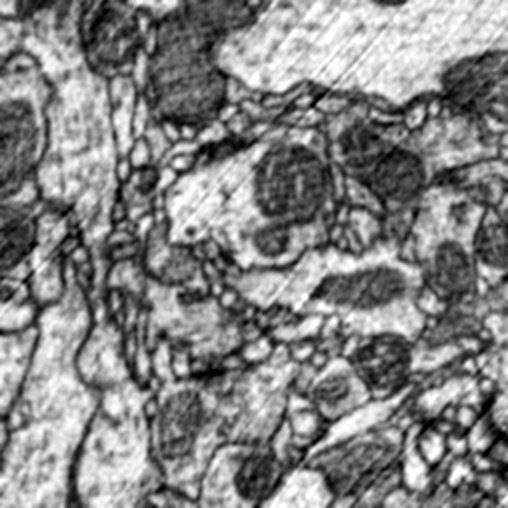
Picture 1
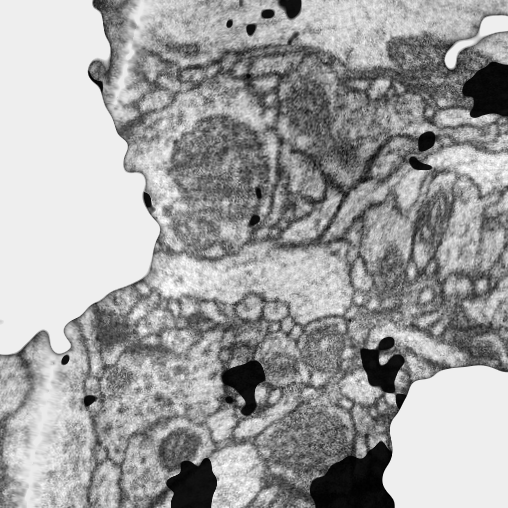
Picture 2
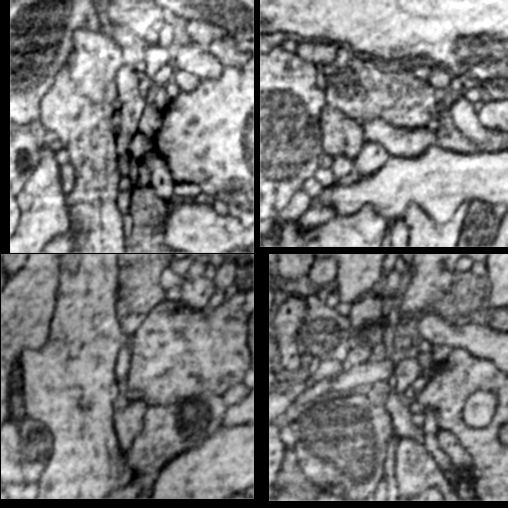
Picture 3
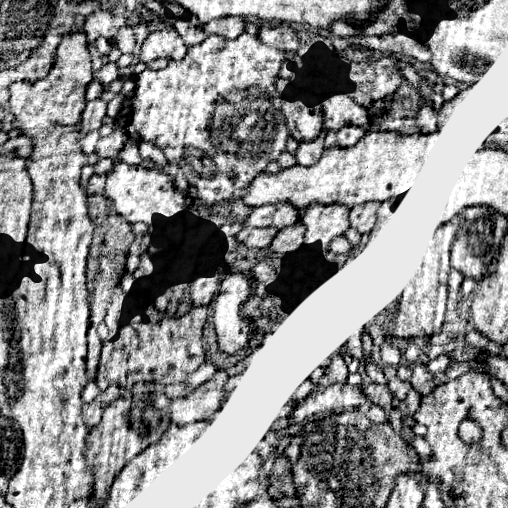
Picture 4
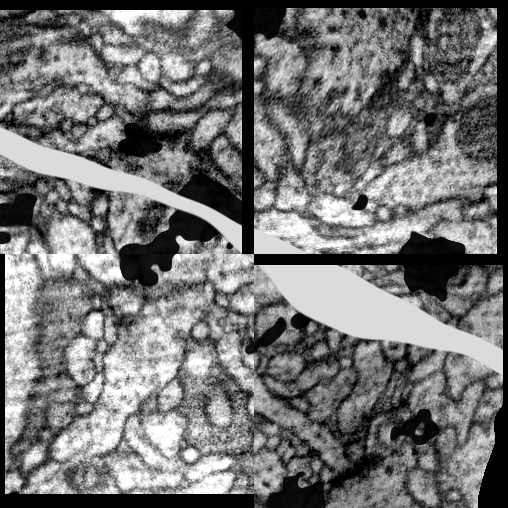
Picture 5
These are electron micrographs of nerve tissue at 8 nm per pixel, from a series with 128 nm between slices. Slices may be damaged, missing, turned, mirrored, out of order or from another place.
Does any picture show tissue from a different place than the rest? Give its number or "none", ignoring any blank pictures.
none

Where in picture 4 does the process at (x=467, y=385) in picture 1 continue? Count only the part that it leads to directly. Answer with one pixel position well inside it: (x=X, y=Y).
(x=340, y=397)

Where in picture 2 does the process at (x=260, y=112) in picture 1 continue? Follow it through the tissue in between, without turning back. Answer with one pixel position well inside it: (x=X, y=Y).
(x=175, y=85)

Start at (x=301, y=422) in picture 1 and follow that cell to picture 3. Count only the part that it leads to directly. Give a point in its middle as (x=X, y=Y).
(x=291, y=314)

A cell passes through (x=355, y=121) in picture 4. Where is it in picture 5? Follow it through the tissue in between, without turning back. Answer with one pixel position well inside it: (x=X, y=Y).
(x=265, y=148)

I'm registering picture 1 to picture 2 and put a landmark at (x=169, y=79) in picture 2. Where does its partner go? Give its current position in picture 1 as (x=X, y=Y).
(x=233, y=103)

